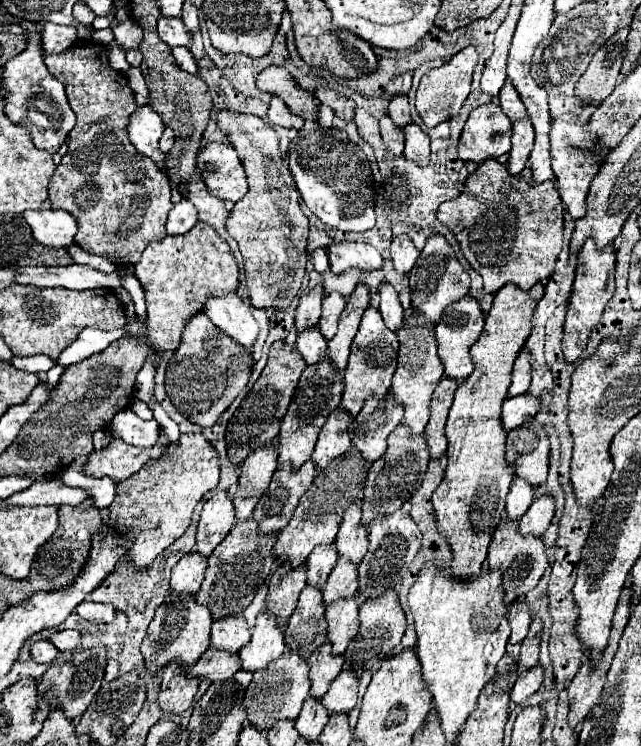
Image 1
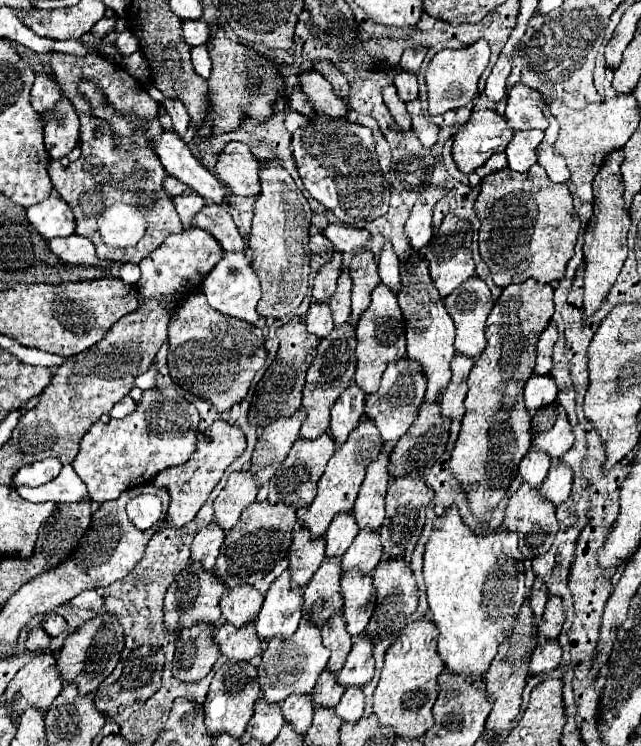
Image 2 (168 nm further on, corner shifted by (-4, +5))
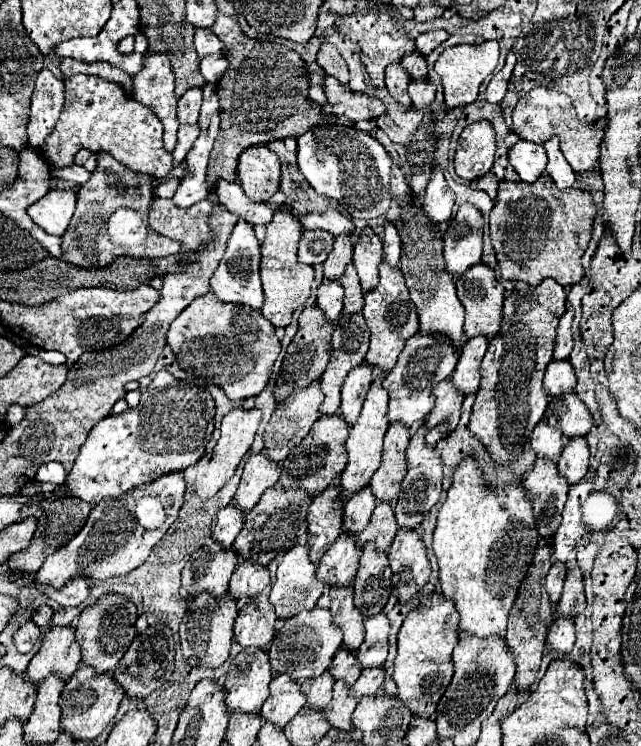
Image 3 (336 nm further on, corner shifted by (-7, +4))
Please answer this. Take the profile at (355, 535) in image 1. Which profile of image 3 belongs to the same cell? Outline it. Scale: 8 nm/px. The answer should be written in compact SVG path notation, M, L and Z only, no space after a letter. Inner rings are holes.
M390 423L386 439L382 465L370 479L370 487L378 501L396 501L400 493L400 483L406 475L406 447L410 441L410 429L404 423Z

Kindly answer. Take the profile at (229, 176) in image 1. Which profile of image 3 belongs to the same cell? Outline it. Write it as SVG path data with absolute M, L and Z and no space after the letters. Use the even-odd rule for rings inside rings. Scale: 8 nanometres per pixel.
M264 145L248 147L240 155L238 179L254 201L268 201L280 189L280 159Z

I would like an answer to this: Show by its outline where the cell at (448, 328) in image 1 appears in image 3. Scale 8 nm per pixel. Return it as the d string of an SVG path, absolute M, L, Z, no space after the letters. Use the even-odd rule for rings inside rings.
M476 263L464 275L458 277L456 281L458 297L466 309L466 321L464 321L464 333L466 337L476 337L476 335L486 335L492 339L500 331L500 319L502 319L502 303L504 303L504 285L496 279L496 273L484 265Z

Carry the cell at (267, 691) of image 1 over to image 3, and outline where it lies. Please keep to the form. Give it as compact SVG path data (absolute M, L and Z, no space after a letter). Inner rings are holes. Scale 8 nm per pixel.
M314 607L308 611L296 613L292 619L284 619L284 625L276 631L272 643L270 643L270 665L274 673L288 673L292 679L306 679L306 677L318 677L322 675L330 663L332 655L342 645L340 629L332 623L330 609Z

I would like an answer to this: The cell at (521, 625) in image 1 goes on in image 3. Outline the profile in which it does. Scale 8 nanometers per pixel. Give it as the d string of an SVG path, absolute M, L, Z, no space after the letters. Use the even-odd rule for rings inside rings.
M554 563L548 577L546 577L546 591L550 595L550 601L556 603L560 599L560 591L564 587L564 577L566 577L566 565L564 563Z

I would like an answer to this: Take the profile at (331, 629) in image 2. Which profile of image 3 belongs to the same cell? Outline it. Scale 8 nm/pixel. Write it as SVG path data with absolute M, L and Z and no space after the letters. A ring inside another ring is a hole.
M348 583L346 587L330 587L330 601L334 625L344 633L344 647L358 649L364 641L364 615L354 605L352 583Z

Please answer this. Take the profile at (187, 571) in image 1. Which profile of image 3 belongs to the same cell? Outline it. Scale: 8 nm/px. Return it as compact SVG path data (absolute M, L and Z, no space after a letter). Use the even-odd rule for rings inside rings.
M230 503L228 507L220 509L218 515L216 515L216 527L212 531L212 537L216 541L222 543L222 547L230 549L236 535L240 533L244 525L244 511L240 507L236 507L234 503Z

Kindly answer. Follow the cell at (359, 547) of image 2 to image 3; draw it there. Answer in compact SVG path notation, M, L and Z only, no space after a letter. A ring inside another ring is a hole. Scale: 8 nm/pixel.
M378 503L372 517L370 517L370 523L358 535L358 545L362 547L368 541L374 541L380 551L388 551L396 531L398 531L398 523L394 517L394 505L392 503Z

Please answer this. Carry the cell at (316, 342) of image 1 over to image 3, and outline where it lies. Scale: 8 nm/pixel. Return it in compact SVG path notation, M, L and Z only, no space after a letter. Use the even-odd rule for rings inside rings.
M324 279L318 285L316 305L326 313L328 319L336 319L342 313L342 301L344 301L344 287L340 285L340 281Z

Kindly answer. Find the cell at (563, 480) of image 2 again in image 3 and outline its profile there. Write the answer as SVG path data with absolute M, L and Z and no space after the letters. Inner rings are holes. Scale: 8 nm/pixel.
M586 437L568 439L566 447L558 459L560 475L566 477L570 485L578 483L588 471L588 457L590 457L590 449L586 443Z

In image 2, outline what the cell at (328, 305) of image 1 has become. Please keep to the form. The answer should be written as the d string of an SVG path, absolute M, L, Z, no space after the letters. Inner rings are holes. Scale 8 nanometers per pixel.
M341 272L339 282L337 282L337 290L329 300L329 308L333 312L333 320L337 326L343 326L345 322L349 322L349 314L351 314L351 278L347 272Z

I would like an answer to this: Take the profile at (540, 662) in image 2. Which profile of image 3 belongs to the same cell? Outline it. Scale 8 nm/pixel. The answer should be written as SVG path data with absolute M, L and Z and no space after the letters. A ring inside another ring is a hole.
M568 617L554 619L548 629L548 647L552 651L560 651L566 655L568 651L572 651L572 645L574 645L574 619Z

